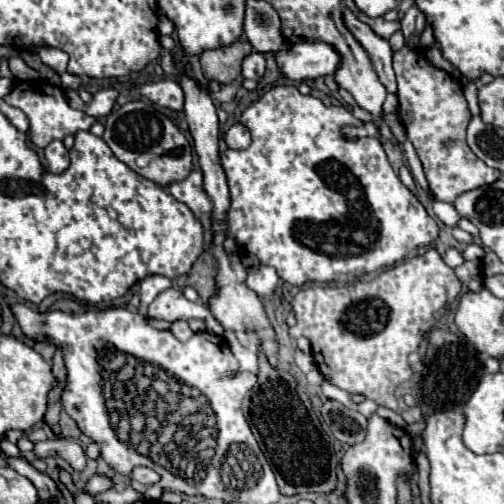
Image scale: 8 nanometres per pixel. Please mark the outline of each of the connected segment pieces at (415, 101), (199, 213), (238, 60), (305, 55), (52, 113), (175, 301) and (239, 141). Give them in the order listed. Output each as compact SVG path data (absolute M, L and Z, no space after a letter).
M408 46L394 54L394 72L398 78L396 96L400 102L396 114L422 160L432 198L440 202L454 202L456 196L468 190L496 182L500 172L488 168L466 144L470 110L460 84L448 72L430 66L424 52L414 52Z
M194 170L190 172L190 176L182 182L172 182L168 186L170 194L178 200L178 202L184 202L192 212L194 216L202 222L204 226L204 242L208 244L210 238L212 238L212 218L210 218L210 198L206 198L206 192L202 190L202 172L200 170Z
M234 42L234 46L228 46L226 50L206 50L202 54L200 64L204 78L216 80L220 84L232 84L240 72L242 72L242 60L252 54L250 42Z
M298 42L288 50L274 52L280 74L290 80L312 80L328 76L338 68L338 54L324 42Z
M18 82L4 100L10 106L20 108L26 114L28 124L30 124L28 136L36 148L46 148L52 140L62 140L64 136L76 134L78 130L90 130L90 126L96 122L94 116L88 116L82 110L70 108L64 92L60 88L54 88L54 86L42 84L42 82Z
M168 288L168 290L160 292L154 298L154 302L148 306L148 316L168 320L168 322L202 318L206 322L208 332L214 332L218 336L222 336L222 332L224 332L222 326L218 326L218 322L214 322L214 318L210 318L210 314L206 314L206 306L202 306L200 302L186 300L182 290L178 290L178 288Z
M234 124L226 136L224 136L228 148L234 148L234 150L244 150L250 146L250 130L244 126L244 124Z

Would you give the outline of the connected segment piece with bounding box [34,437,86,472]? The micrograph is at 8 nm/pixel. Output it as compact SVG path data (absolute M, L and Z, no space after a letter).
M55 438L36 442L34 444L34 452L38 458L46 458L46 456L54 456L58 454L60 458L64 458L76 472L82 472L86 468L86 456L82 452L82 448L78 446L78 442L65 438Z

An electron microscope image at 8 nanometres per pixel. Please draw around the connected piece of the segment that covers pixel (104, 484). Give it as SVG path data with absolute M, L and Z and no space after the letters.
M96 474L96 476L92 476L90 480L88 480L88 484L86 484L86 492L90 492L90 494L100 494L102 490L106 492L106 490L110 490L114 486L114 482L108 478L108 476L104 476L104 474Z

